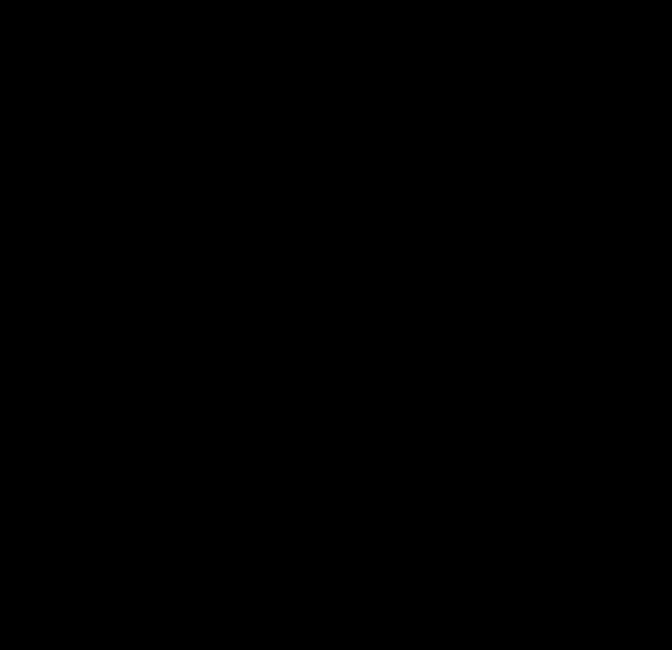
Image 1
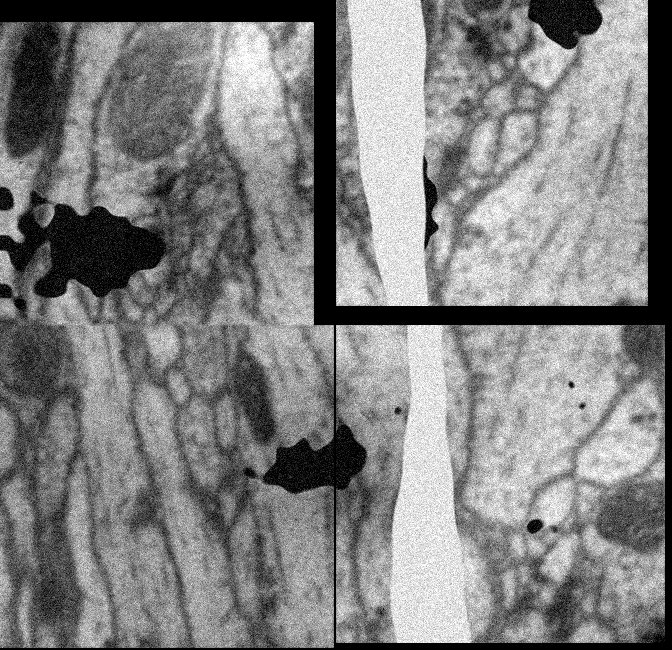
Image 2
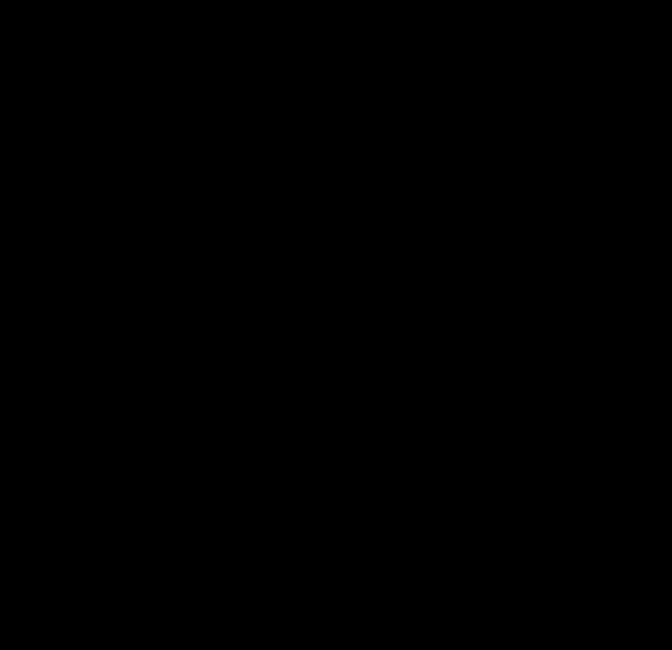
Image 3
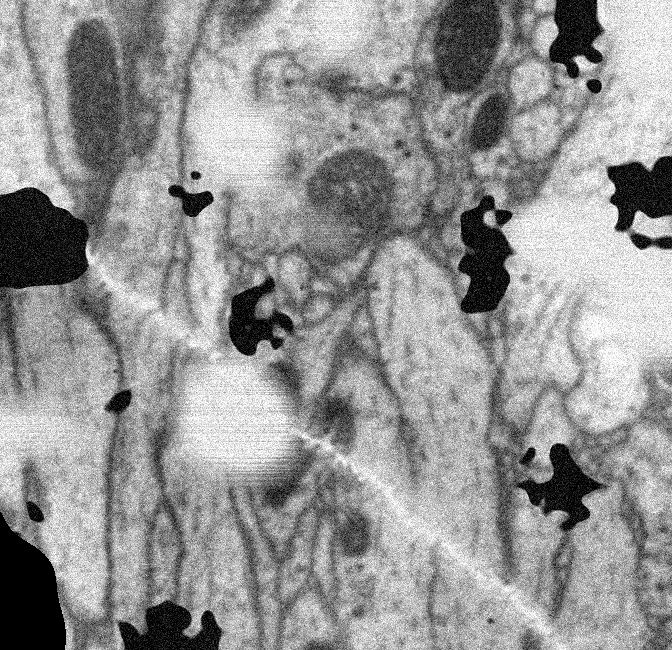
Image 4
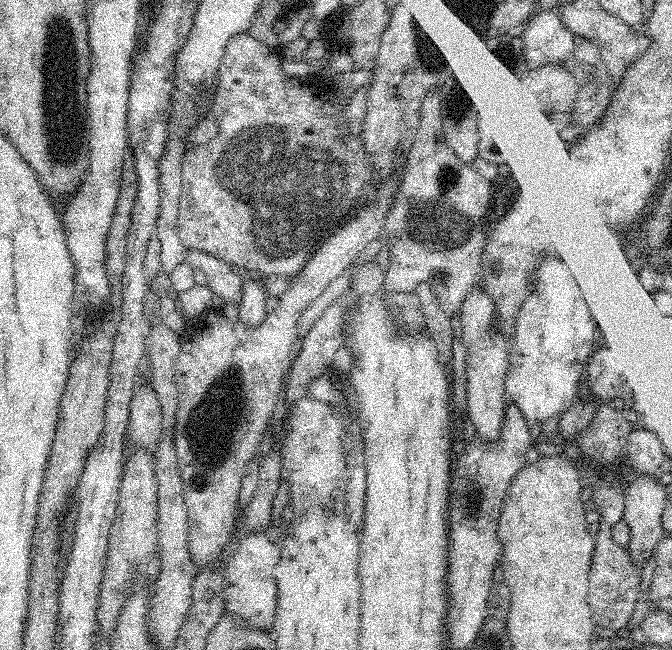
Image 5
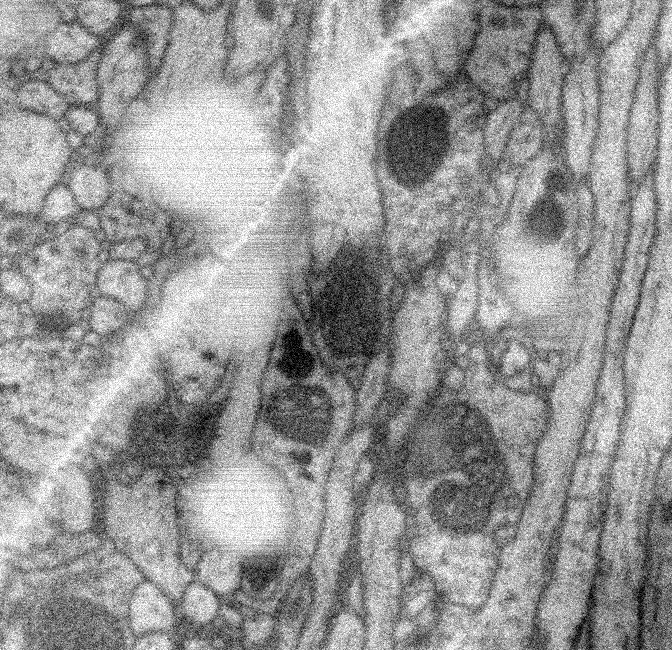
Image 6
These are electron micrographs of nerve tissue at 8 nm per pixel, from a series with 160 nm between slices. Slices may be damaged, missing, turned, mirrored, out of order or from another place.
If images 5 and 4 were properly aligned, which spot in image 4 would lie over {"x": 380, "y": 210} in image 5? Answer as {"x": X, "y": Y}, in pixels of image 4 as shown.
{"x": 423, "y": 218}

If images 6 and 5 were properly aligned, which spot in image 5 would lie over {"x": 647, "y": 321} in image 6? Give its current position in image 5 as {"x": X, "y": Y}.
{"x": 111, "y": 334}

